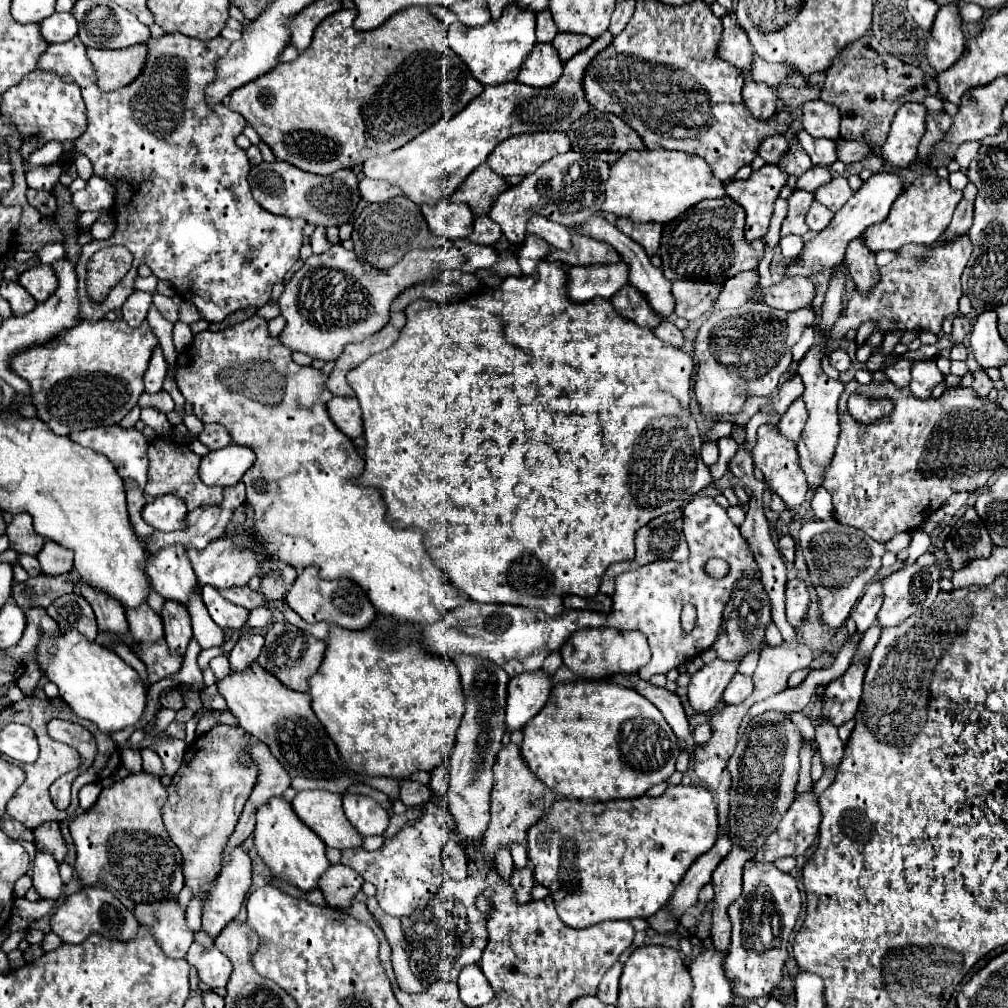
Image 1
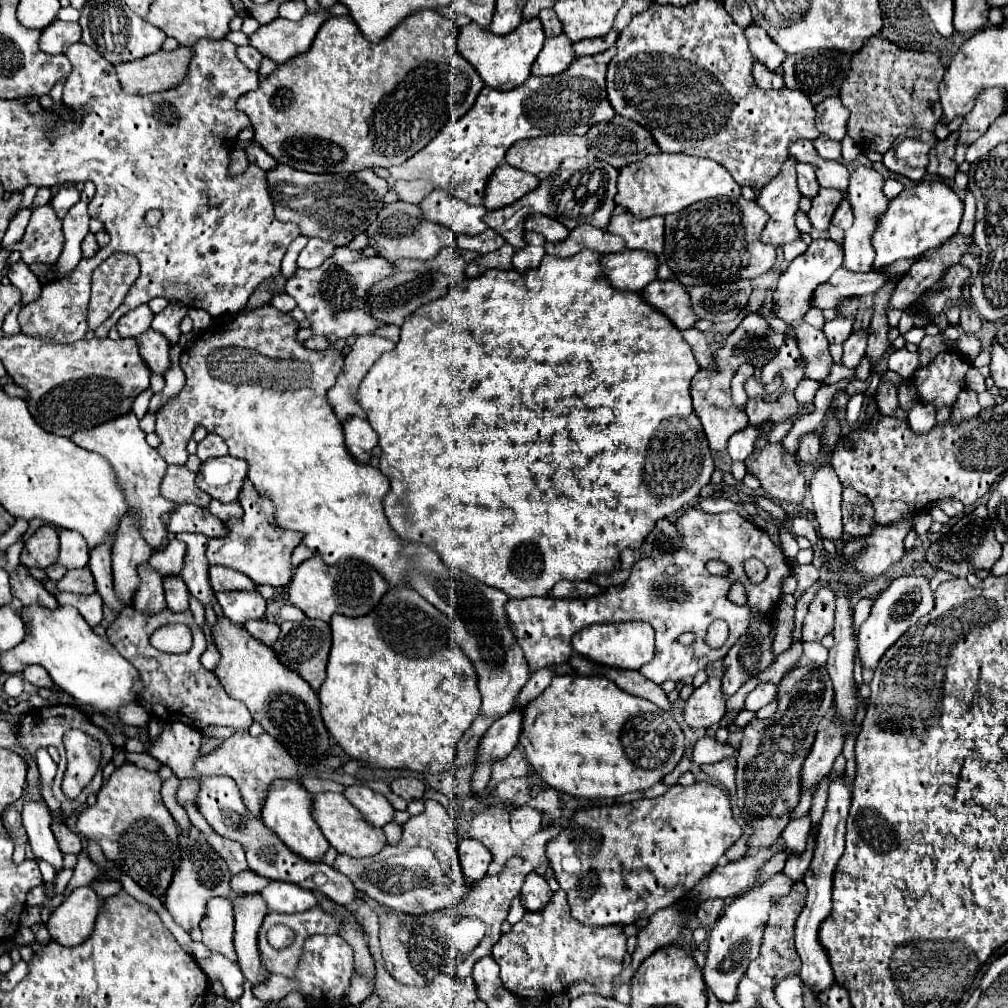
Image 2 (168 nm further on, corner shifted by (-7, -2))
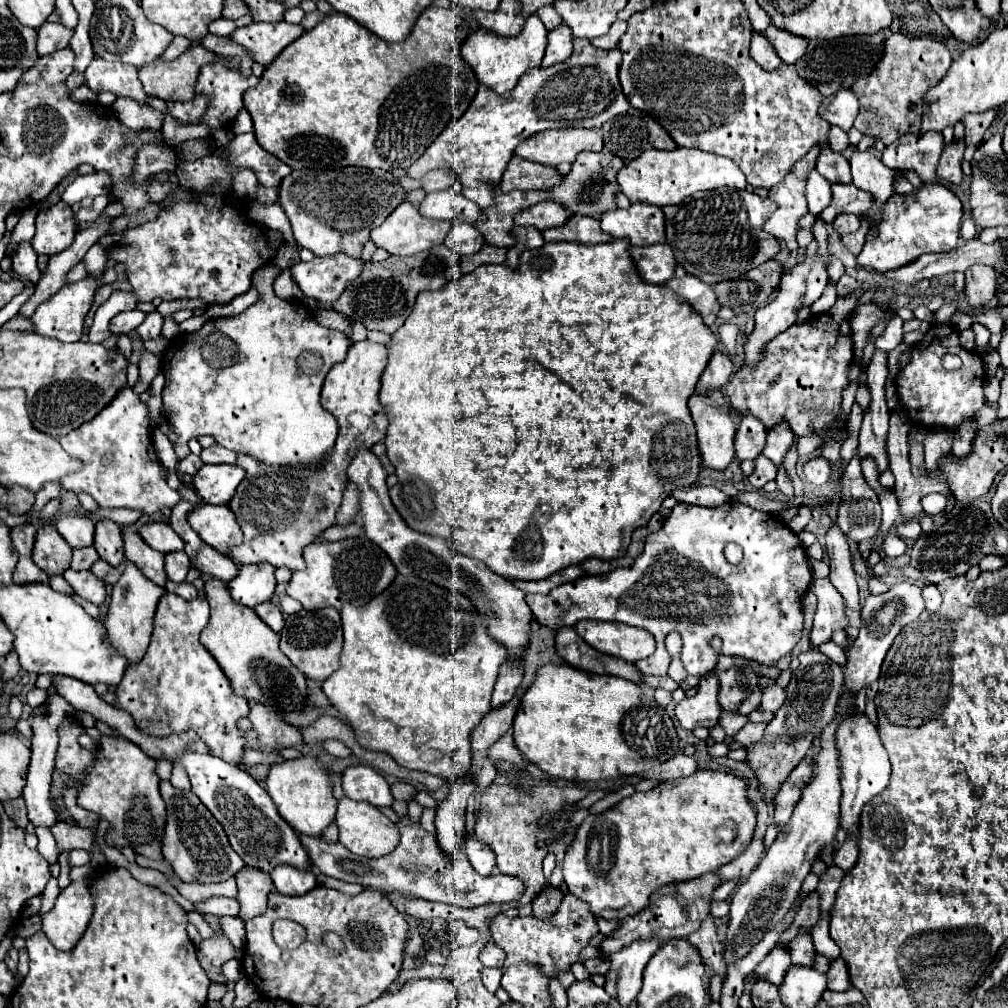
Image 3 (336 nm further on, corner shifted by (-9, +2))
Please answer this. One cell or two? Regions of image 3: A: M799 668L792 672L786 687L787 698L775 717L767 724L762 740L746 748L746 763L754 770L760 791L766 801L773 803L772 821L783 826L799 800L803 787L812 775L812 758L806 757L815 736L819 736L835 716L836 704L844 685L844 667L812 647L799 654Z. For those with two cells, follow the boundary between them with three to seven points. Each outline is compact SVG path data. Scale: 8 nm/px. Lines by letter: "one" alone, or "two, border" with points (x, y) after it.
A: two, border (806, 757), (778, 786), (772, 802)

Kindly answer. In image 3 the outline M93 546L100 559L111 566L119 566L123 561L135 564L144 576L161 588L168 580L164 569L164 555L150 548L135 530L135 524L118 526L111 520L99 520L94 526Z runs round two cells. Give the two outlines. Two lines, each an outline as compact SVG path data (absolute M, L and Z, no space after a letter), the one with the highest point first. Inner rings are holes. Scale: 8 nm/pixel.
M99 520L94 526L93 546L99 552L100 559L111 566L119 566L126 561L122 527L111 520Z
M135 524L122 527L122 538L126 561L135 564L151 582L161 588L164 587L165 581L168 580L164 569L164 555L150 548L143 541L141 535L135 530Z

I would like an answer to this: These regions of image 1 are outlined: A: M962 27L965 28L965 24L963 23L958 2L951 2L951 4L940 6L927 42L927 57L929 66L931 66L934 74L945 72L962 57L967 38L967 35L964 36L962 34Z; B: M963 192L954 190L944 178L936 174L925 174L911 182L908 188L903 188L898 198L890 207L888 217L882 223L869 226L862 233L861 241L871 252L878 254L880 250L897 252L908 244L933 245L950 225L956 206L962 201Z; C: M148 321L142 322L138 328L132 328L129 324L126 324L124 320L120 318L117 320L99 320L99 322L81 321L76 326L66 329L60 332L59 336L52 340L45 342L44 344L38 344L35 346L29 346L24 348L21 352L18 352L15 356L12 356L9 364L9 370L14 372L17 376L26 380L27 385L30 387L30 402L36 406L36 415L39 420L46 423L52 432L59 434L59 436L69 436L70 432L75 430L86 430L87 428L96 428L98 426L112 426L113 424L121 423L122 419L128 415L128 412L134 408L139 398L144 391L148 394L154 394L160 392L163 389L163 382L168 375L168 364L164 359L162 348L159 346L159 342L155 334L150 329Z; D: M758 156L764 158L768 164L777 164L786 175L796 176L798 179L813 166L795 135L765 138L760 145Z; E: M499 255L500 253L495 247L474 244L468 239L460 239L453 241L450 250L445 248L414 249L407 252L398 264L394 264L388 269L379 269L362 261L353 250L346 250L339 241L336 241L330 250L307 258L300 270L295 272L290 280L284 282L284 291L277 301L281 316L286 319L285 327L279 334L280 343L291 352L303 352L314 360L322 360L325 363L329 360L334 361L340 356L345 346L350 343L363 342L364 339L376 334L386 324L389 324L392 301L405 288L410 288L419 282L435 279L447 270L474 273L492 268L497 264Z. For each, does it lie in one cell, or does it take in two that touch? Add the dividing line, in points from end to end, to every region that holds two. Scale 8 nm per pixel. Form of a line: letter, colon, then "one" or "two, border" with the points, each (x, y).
A: one
B: one
C: two, border (158, 345), (151, 351), (148, 364), (143, 373), (142, 378), (145, 390)
D: two, border (790, 136), (788, 139), (788, 149), (778, 164)
E: one

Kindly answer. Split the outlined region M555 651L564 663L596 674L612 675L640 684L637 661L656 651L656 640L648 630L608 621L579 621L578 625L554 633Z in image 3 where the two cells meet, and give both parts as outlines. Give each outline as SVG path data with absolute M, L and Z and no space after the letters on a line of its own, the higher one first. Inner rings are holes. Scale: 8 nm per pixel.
M579 621L576 634L600 653L624 662L637 663L656 651L656 640L648 630L608 621Z
M574 627L554 633L555 651L564 663L596 674L612 675L640 684L641 671L635 663L624 662L615 656L600 653L576 634Z

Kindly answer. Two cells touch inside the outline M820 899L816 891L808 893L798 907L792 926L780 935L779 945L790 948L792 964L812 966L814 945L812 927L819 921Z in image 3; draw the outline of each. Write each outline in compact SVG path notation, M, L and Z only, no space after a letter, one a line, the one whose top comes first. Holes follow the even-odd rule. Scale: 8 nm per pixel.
M816 891L808 893L798 907L798 912L795 915L792 926L780 935L778 940L779 945L788 946L791 940L795 939L796 934L800 934L804 929L812 929L813 926L819 921L820 899Z
M804 929L800 934L796 934L795 939L791 940L790 956L792 964L812 966L814 960L814 945L812 941L812 929Z

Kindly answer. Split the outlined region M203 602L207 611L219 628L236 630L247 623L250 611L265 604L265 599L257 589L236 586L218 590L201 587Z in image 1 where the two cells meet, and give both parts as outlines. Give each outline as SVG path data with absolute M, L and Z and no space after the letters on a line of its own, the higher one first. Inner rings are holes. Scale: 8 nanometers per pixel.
M236 586L231 588L223 588L219 590L220 595L226 598L231 604L236 604L246 608L246 610L253 611L259 606L265 604L265 599L257 589L251 589L246 586Z
M201 587L203 602L207 611L219 628L236 630L247 623L250 611L242 606L231 604L213 587Z

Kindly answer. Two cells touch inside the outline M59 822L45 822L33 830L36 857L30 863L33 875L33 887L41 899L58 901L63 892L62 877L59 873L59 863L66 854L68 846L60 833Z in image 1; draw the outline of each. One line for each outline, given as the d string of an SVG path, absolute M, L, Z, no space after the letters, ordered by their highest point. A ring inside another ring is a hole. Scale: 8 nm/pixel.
M54 821L45 822L33 830L34 845L39 849L49 850L58 863L61 863L68 854L68 846L66 846L60 830L59 822Z
M36 847L36 857L30 863L33 875L33 887L41 899L58 901L63 892L62 877L59 873L59 863L49 850Z

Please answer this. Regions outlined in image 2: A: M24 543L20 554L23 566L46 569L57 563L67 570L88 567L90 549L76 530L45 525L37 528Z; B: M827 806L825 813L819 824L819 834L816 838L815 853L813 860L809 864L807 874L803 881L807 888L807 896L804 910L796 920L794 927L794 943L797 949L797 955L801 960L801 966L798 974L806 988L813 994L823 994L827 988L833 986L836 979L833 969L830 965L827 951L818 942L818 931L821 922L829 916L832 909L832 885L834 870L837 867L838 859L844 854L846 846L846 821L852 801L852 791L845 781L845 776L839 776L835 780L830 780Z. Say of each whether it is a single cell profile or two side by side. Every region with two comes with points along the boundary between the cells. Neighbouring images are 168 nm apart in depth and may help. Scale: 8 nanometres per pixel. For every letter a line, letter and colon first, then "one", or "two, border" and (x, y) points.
A: two, border (58, 529), (59, 549), (56, 562)
B: one

